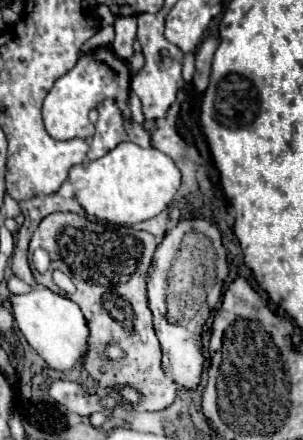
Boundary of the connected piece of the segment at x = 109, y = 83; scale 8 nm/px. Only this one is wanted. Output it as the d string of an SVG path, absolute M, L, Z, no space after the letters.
M96 48L92 52L82 54L78 64L68 74L64 74L60 80L56 80L56 84L52 86L52 90L48 92L48 96L44 100L42 116L44 116L44 126L46 126L48 134L54 140L72 140L72 138L88 140L88 138L92 138L94 126L88 120L88 112L92 108L96 108L96 104L100 100L108 98L116 102L127 119L130 118L130 78L132 78L132 72L130 72L128 62L118 58L108 48Z

